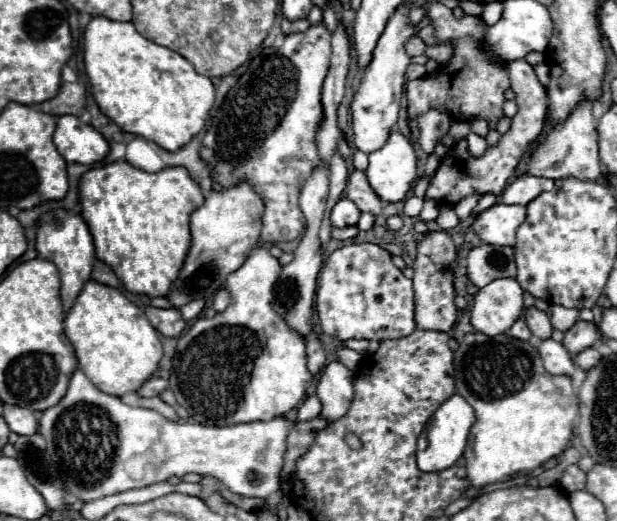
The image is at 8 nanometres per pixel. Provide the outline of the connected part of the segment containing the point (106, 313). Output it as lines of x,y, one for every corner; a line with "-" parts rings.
94,279
84,283
74,305
66,313
64,331
84,375
108,395
120,397
138,391
138,387
158,369
158,361
162,359
160,335
150,325
144,311
118,287
108,287

